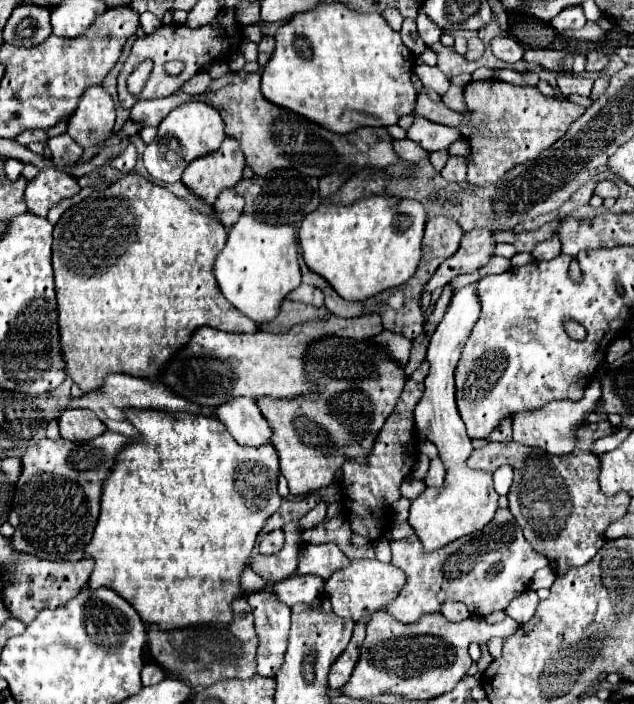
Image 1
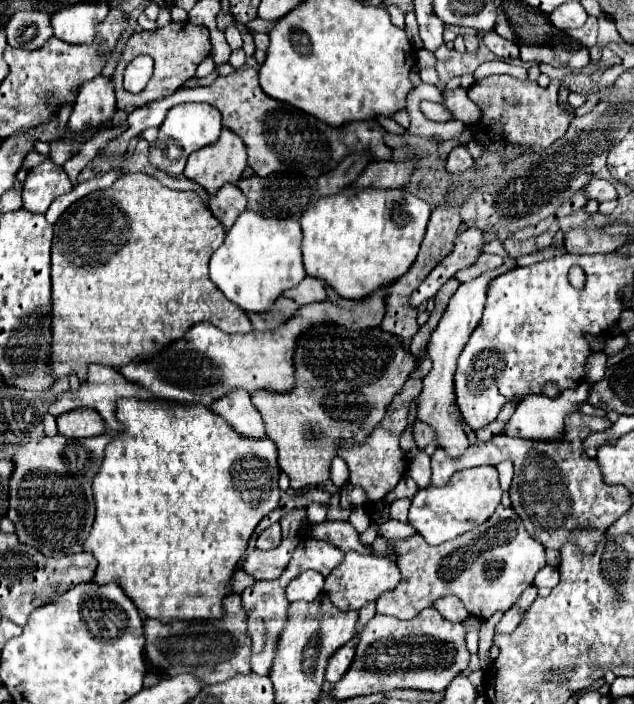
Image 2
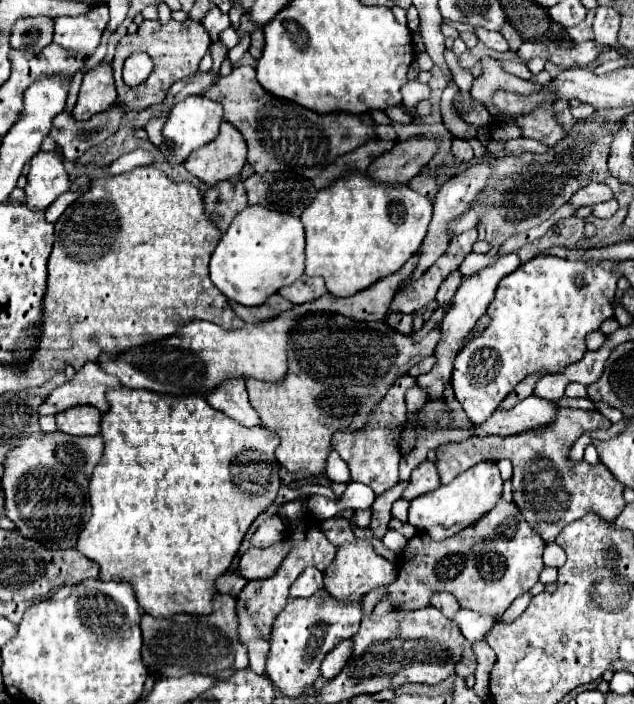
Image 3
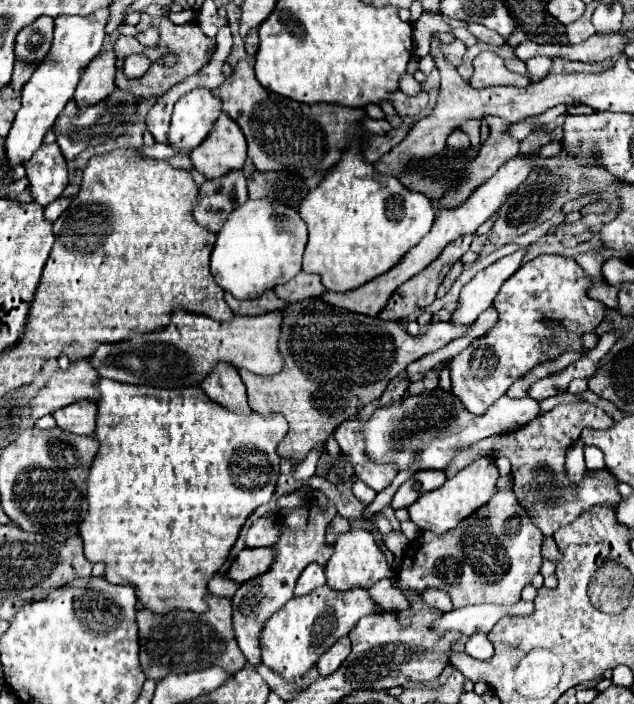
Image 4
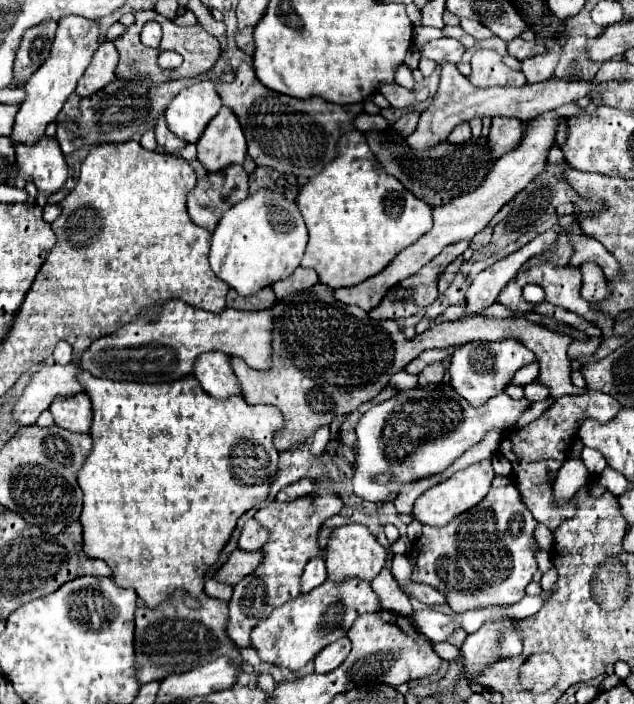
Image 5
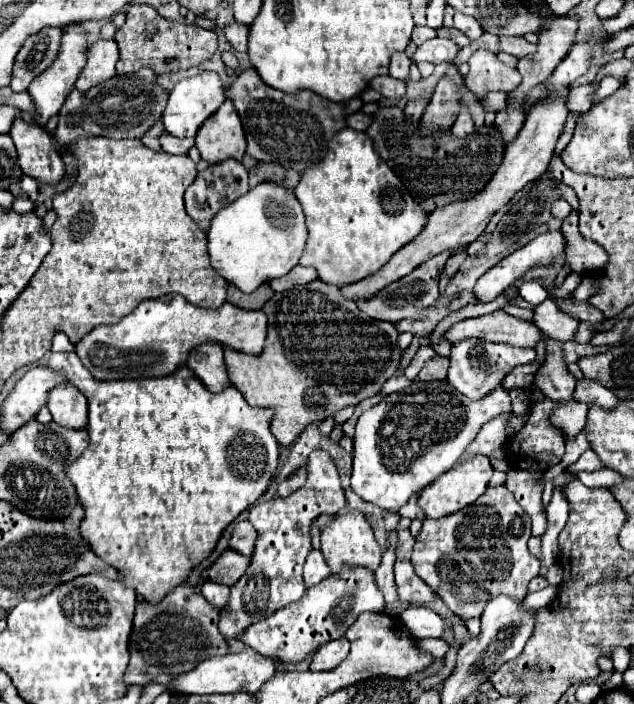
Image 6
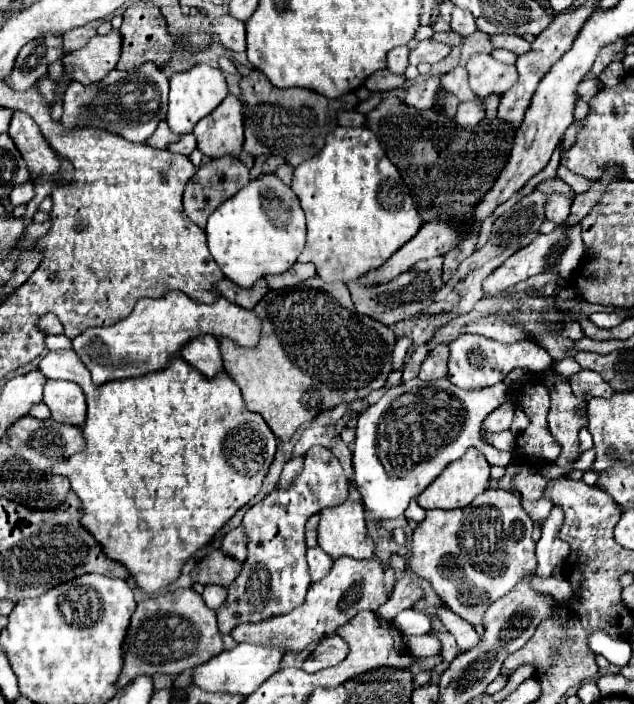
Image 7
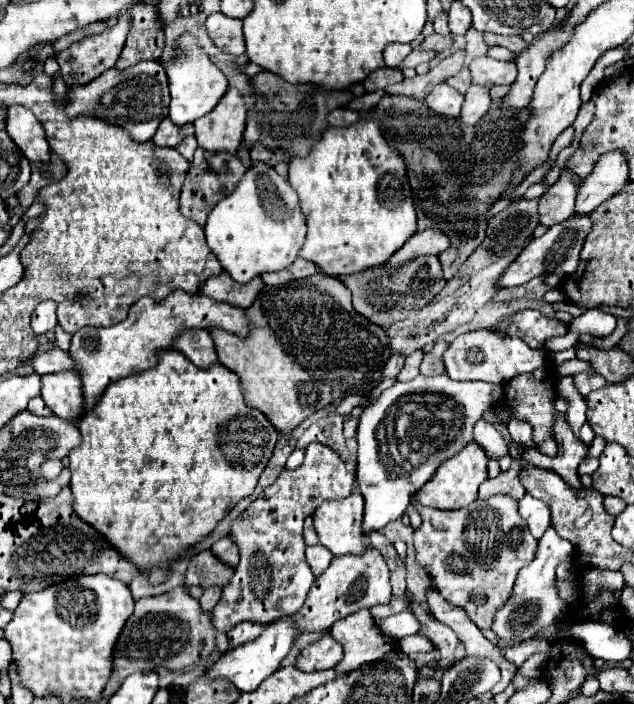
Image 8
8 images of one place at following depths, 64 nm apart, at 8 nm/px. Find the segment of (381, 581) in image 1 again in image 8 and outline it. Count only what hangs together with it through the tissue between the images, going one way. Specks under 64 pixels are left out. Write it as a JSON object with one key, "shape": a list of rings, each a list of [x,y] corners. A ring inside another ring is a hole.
{"shape":[[[350,494],[344,500],[328,500],[314,512],[318,540],[334,556],[364,554],[368,540],[362,532],[364,498]]]}

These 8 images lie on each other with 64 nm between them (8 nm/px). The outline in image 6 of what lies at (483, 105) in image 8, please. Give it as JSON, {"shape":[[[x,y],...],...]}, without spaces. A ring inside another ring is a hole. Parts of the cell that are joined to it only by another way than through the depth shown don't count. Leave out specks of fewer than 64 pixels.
{"shape":[[[464,110],[464,112],[458,116],[456,124],[452,126],[452,134],[454,134],[454,136],[458,136],[458,138],[464,138],[464,136],[468,136],[468,134],[472,134],[472,132],[474,132],[472,116],[470,116],[470,112],[468,112],[468,110]]]}

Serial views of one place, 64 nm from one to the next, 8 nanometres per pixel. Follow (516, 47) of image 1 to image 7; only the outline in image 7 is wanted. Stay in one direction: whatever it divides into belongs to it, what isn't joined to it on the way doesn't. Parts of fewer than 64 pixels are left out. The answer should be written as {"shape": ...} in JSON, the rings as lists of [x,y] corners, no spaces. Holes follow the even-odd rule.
{"shape":[[[454,8],[452,12],[452,22],[450,22],[452,30],[458,32],[460,36],[470,36],[476,32],[476,22],[474,22],[474,16],[470,12],[464,12],[460,8]]]}

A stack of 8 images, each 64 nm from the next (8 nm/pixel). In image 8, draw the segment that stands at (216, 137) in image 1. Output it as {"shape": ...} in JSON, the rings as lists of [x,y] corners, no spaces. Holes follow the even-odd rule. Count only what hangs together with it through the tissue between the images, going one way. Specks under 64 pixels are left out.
{"shape":[[[184,34],[180,38],[182,56],[176,58],[176,62],[166,64],[166,74],[168,74],[168,82],[170,82],[170,98],[172,98],[168,116],[176,126],[190,124],[190,122],[198,120],[200,116],[208,114],[228,90],[226,76],[222,74],[222,70],[218,66],[214,66],[210,62],[210,58],[202,52],[202,48],[196,42],[198,40],[194,36]]]}

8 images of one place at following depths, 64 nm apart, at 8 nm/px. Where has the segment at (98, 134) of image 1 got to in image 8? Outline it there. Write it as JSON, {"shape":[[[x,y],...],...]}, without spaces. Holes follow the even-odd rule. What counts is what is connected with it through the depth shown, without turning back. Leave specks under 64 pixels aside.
{"shape":[[[124,12],[120,14],[120,20],[116,26],[108,28],[106,32],[102,34],[96,34],[96,36],[88,36],[84,38],[82,42],[78,44],[72,44],[70,48],[66,48],[64,52],[60,52],[56,56],[58,64],[60,64],[60,70],[62,70],[62,78],[66,84],[88,84],[92,82],[94,78],[98,78],[102,72],[106,72],[108,68],[112,68],[122,52],[122,46],[124,46],[124,40],[126,40],[126,34],[128,34],[128,28],[130,28],[130,14]]]}

